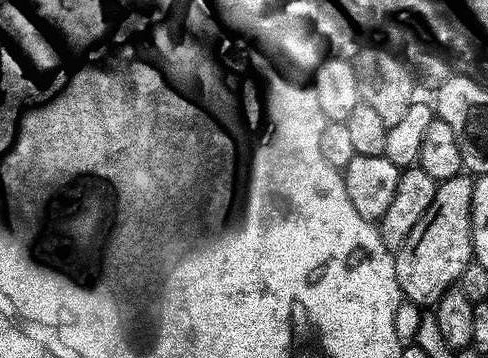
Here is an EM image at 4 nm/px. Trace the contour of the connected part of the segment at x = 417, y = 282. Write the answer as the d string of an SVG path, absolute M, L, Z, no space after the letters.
M459 175L450 178L446 182L435 185L432 196L423 212L411 221L412 236L404 236L400 240L400 245L394 248L394 259L396 261L396 281L401 293L408 296L415 302L435 301L436 295L451 280L456 279L458 270L468 259L468 186Z

